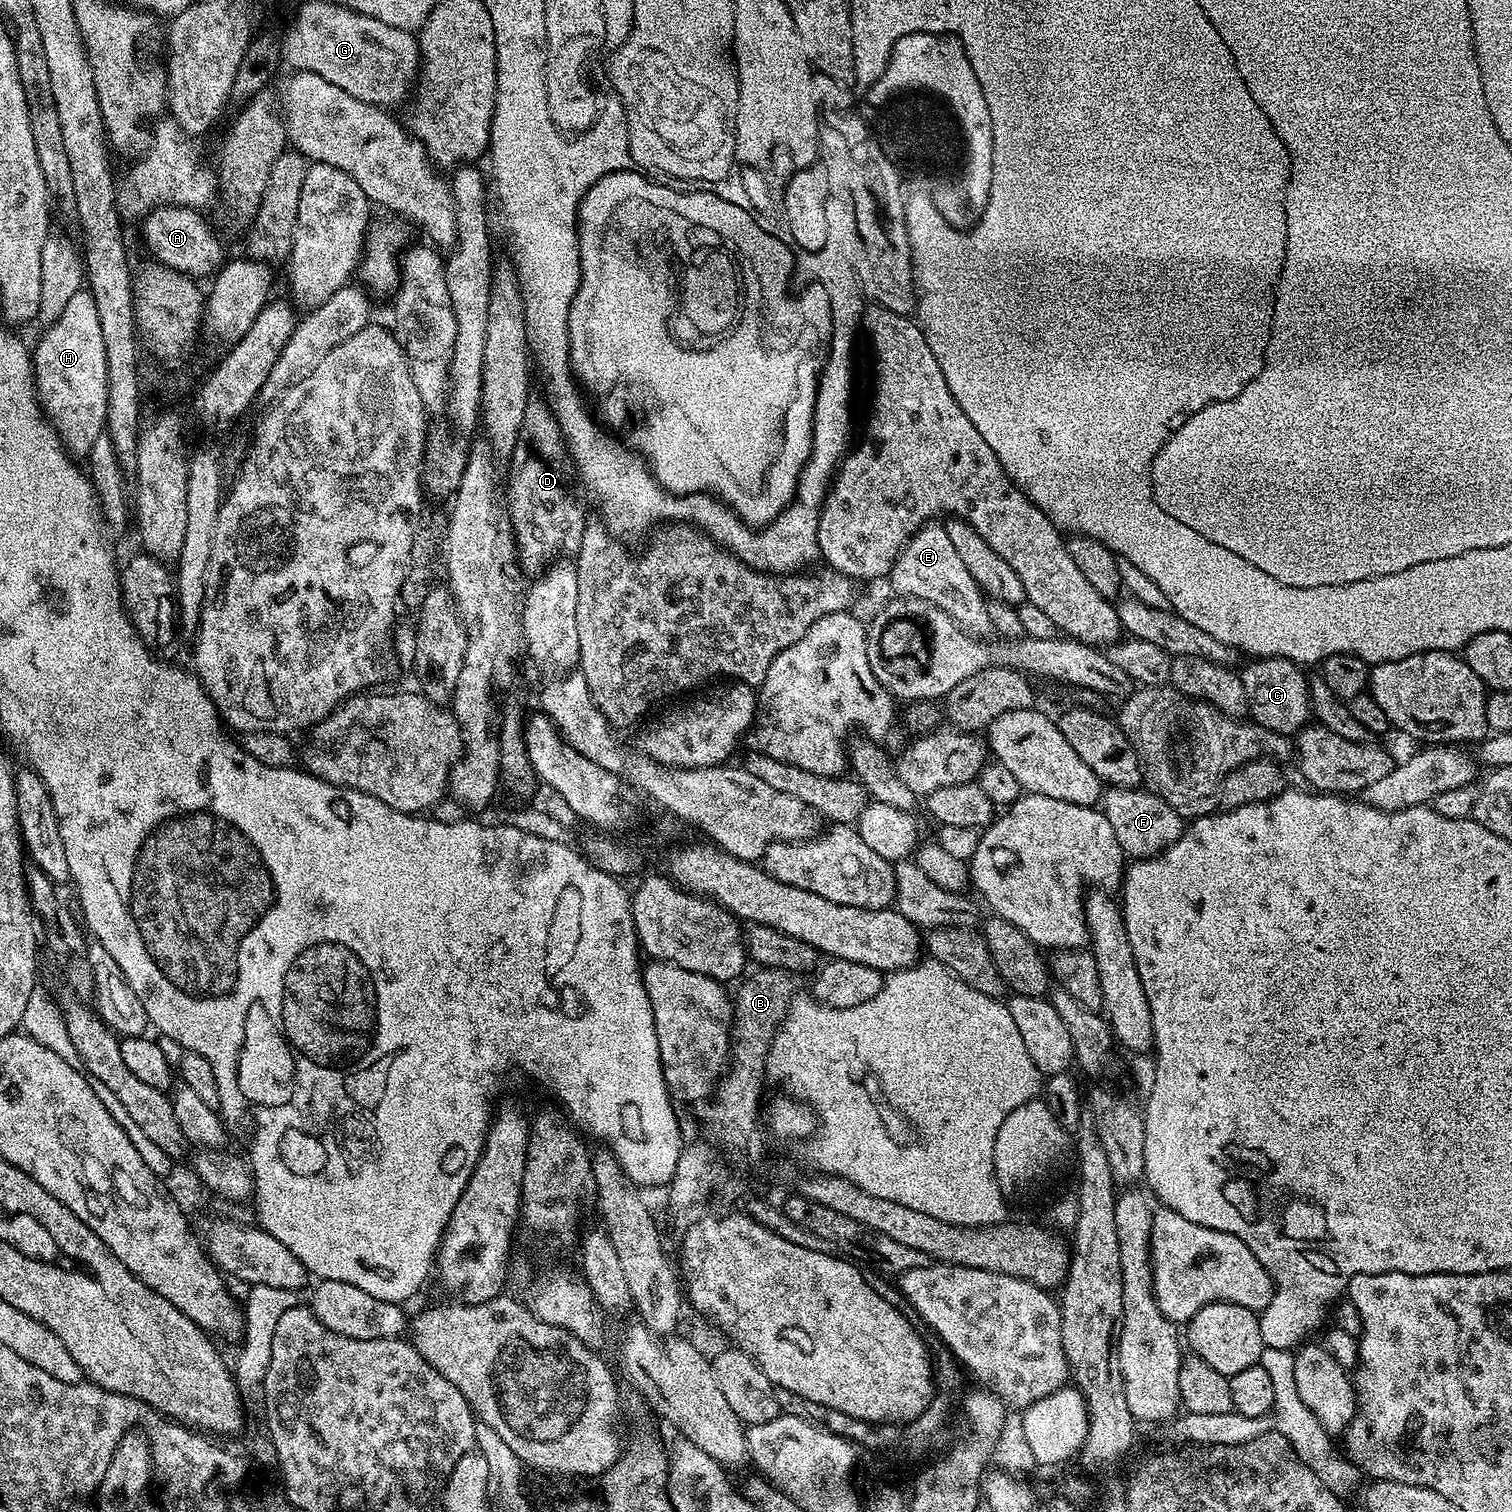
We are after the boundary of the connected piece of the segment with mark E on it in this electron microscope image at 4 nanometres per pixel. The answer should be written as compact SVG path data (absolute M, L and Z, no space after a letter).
M929 522L905 541L889 572L888 582L899 596L922 598L938 606L969 635L982 638L984 634L992 632L987 597L963 565L962 558L955 552L954 544L941 523Z

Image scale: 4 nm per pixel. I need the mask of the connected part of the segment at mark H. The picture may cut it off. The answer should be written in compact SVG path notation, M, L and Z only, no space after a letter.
M82 290L78 294L74 294L74 298L70 298L70 302L62 310L62 314L58 314L58 318L53 324L47 325L43 329L44 333L40 336L36 348L32 352L32 371L34 373L34 383L36 385L36 396L40 399L40 406L44 410L45 416L48 417L49 424L53 424L56 432L60 436L60 443L73 457L87 458L90 450L94 446L94 442L98 442L100 436L106 432L106 410L108 409L108 379L106 378L106 342L102 342L102 322L98 322L98 306L94 302L91 292Z

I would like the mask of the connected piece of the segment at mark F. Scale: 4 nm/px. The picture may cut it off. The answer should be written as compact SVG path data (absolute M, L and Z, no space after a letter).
M1140 786L1105 787L1102 792L1102 811L1110 822L1110 827L1114 829L1118 846L1122 846L1125 857L1132 860L1145 860L1160 855L1184 833L1186 827L1185 817L1180 816L1174 806Z

